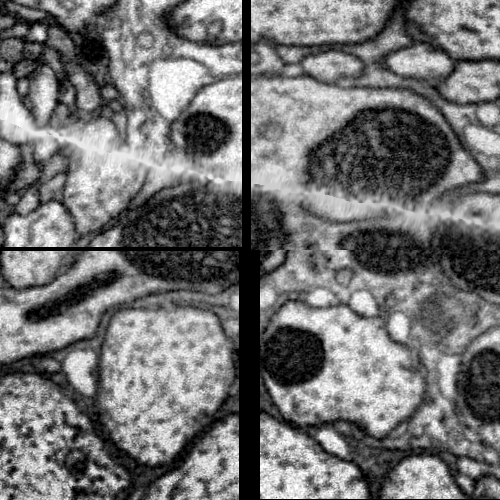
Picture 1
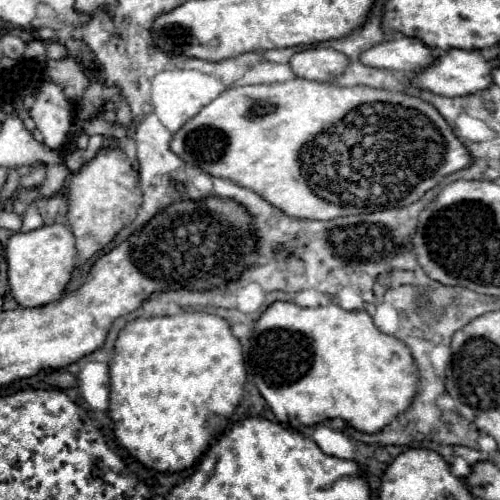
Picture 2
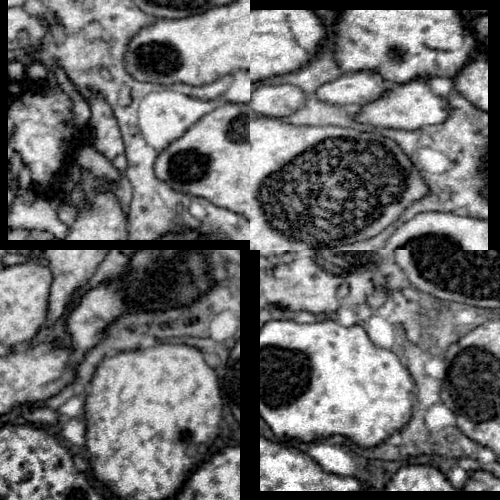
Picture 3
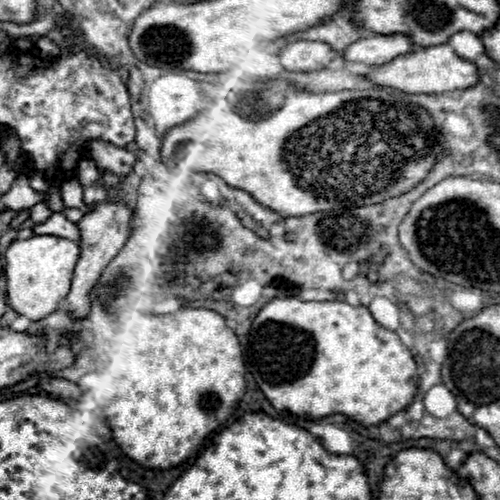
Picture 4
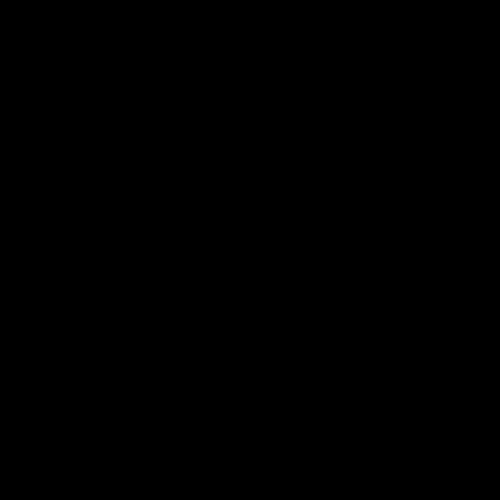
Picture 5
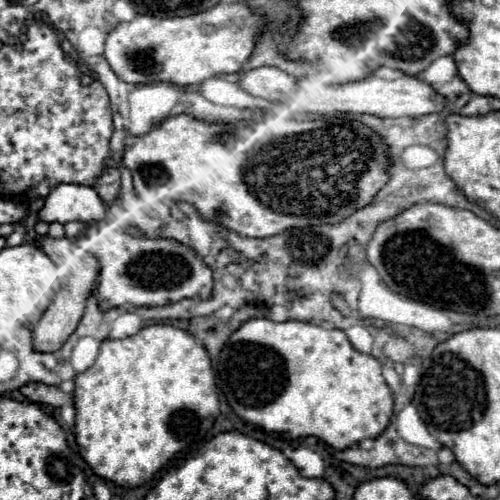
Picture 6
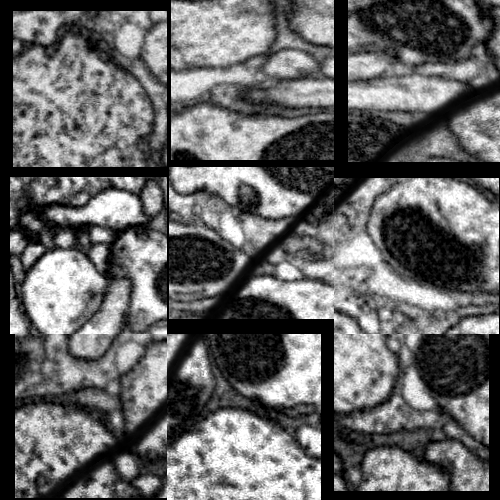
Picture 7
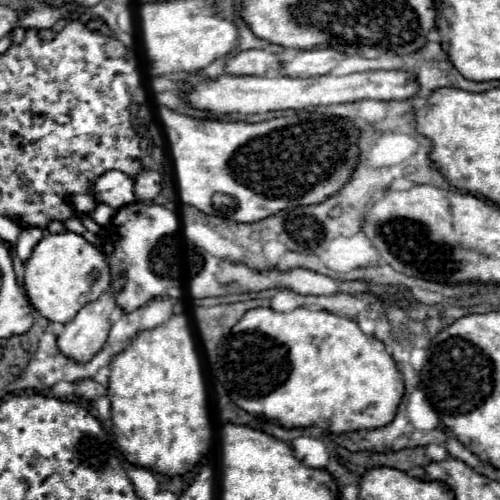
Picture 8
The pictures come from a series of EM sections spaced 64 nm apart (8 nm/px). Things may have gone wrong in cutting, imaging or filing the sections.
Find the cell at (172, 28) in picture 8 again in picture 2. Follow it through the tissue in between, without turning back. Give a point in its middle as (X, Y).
(328, 1)

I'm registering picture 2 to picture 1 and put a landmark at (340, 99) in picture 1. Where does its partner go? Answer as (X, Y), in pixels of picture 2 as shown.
(337, 97)

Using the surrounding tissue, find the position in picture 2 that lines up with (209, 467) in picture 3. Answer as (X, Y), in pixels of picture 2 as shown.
(228, 438)

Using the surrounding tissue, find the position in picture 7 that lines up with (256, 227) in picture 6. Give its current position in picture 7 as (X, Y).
(283, 208)

